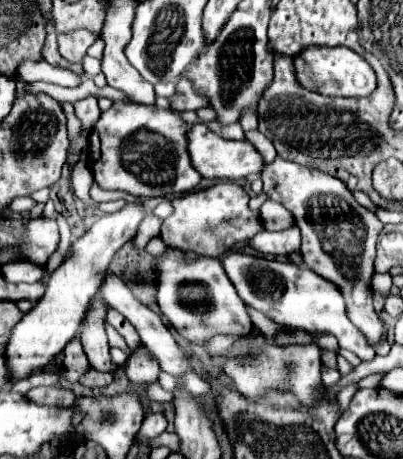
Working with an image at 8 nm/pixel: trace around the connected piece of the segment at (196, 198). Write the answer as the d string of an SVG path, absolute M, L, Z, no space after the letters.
M231 181L214 184L206 190L194 190L172 200L174 214L162 224L162 240L170 248L194 250L200 256L220 258L228 254L236 242L251 239L264 230L258 210L249 207L250 196Z

